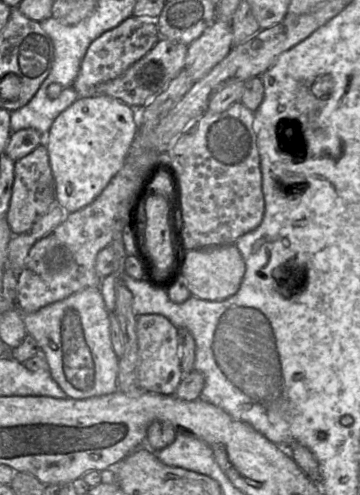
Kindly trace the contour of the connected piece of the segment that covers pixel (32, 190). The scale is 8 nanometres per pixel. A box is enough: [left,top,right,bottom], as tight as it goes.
[6,144,57,235]

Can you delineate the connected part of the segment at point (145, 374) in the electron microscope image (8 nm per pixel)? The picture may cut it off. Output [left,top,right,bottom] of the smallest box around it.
[137,314,183,396]

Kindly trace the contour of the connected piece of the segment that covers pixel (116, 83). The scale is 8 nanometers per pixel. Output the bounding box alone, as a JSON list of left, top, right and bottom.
[93,37,188,110]

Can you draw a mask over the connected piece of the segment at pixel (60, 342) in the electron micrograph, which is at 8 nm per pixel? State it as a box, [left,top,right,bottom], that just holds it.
[23,287,119,399]

